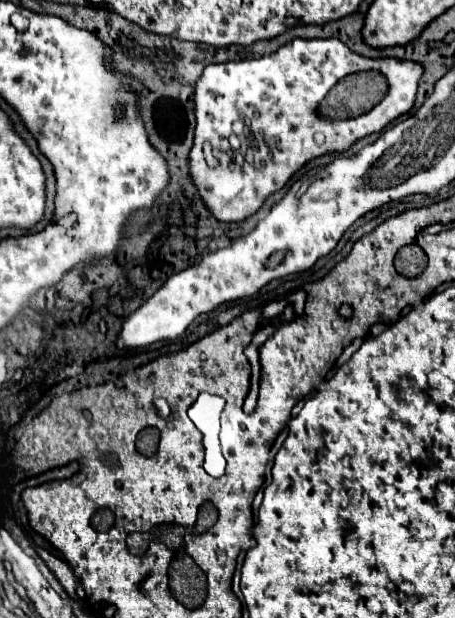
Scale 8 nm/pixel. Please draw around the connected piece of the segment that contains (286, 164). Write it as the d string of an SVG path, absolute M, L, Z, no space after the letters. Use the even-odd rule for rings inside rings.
M295 38L293 42L281 46L277 52L263 56L259 60L241 60L241 62L223 62L209 64L199 80L195 82L195 138L189 152L189 176L197 186L197 192L205 208L213 218L221 222L241 222L253 216L267 196L281 190L289 178L309 160L345 152L357 142L373 132L381 132L389 122L409 112L419 80L423 76L421 64L397 58L371 60L351 52L337 38ZM377 70L385 76L389 88L385 98L373 110L341 122L331 122L319 118L313 110L325 98L325 94L347 74ZM235 120L251 120L251 132L257 140L255 160L243 162L241 166L231 166L231 146L227 138L231 136L231 124ZM321 136L321 142L319 142ZM209 140L219 160L217 168L209 168L203 160L203 142Z

